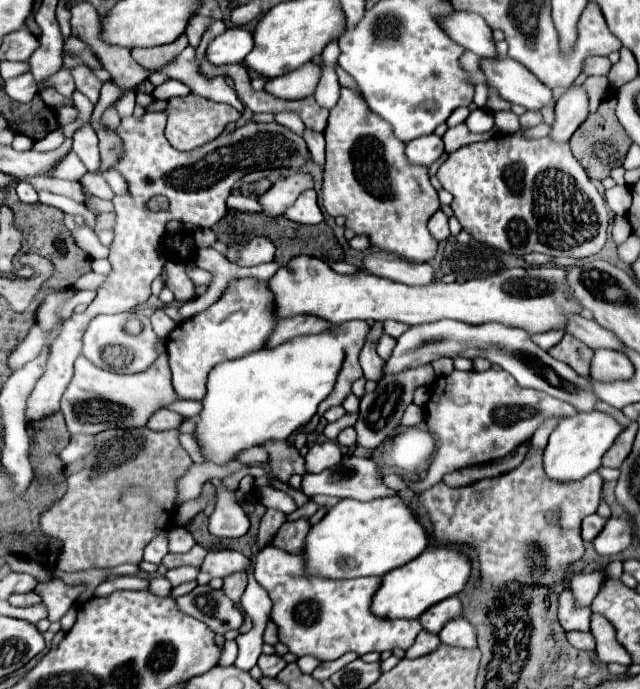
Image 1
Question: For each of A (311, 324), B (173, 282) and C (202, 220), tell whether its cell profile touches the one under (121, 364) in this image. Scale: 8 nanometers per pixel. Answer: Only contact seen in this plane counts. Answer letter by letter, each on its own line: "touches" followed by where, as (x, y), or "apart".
A: apart
B: apart
C: touches (120, 312)

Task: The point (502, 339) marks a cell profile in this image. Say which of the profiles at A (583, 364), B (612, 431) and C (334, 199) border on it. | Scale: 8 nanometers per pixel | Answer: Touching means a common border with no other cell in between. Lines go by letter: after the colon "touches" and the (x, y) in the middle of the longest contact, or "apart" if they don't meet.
A: touches (567, 364)
B: touches (585, 411)
C: apart

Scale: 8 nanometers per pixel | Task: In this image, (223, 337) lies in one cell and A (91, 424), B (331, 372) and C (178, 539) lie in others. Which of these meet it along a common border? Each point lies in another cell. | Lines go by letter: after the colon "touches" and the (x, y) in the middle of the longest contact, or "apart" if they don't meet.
A: touches (170, 377)
B: touches (222, 362)
C: apart

